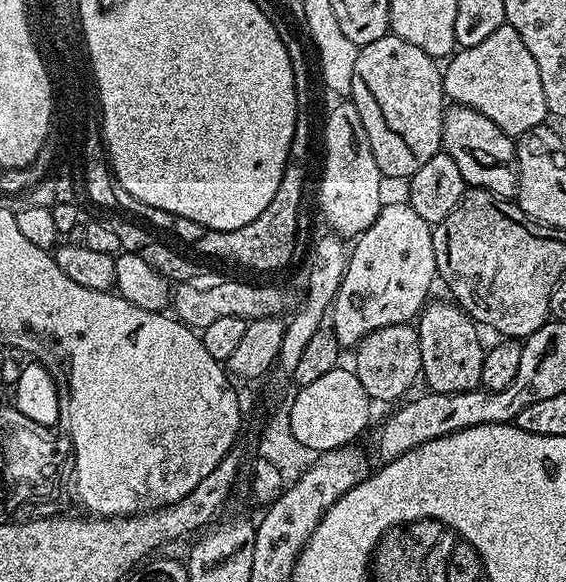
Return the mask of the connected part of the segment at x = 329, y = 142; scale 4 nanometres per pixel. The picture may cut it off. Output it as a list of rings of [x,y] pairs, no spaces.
[[[343,99],[340,105],[331,109],[327,122],[323,125],[323,153],[327,158],[323,161],[323,178],[319,181],[319,209],[327,220],[327,225],[332,234],[340,238],[358,238],[377,219],[383,210],[383,185],[385,178],[379,172],[377,159],[373,159],[373,147],[369,147],[369,135],[365,135],[365,123],[361,123],[361,115],[357,115],[357,107],[350,100]]]

